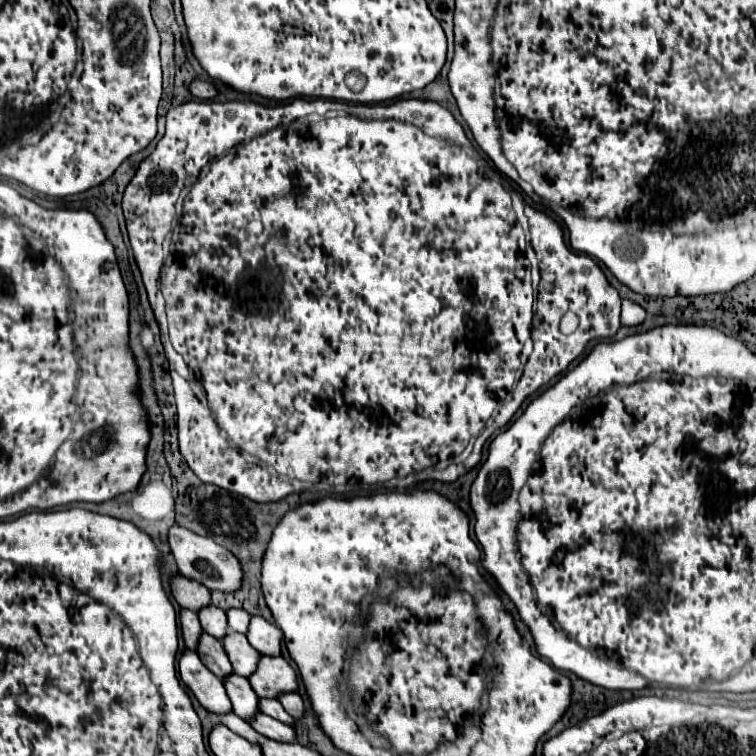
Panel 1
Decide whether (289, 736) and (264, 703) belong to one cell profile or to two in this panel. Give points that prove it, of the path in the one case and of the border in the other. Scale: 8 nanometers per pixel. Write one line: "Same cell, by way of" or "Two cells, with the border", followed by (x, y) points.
Two cells, with the border (260, 711), (263, 714), (267, 714), (267, 716), (271, 716), (271, 718), (275, 718), (275, 720), (279, 720), (279, 722), (292, 725)

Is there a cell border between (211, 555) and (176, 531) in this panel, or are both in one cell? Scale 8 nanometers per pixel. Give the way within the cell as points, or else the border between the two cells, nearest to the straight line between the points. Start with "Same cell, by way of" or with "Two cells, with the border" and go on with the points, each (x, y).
Same cell, by way of (195, 540)

